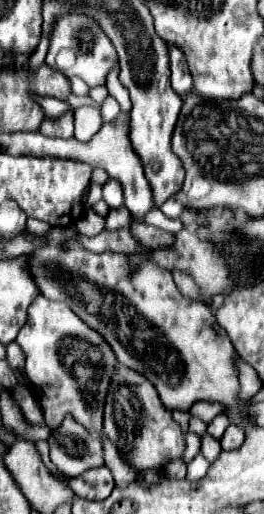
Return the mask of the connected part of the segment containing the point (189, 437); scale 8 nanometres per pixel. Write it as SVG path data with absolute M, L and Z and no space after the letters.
M187 433L185 435L185 441L187 441L187 449L185 449L185 455L183 455L183 461L189 463L197 453L199 453L199 447L201 447L201 437L197 433Z

